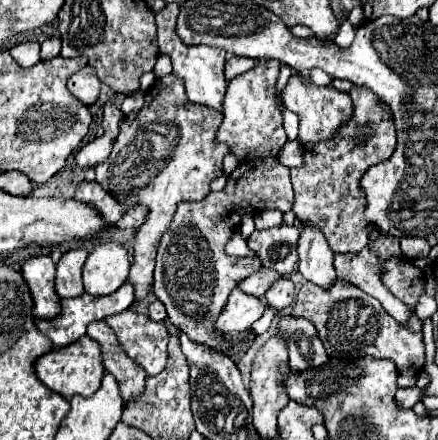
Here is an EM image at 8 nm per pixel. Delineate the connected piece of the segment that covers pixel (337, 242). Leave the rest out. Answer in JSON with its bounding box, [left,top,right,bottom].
[291,86,395,252]

